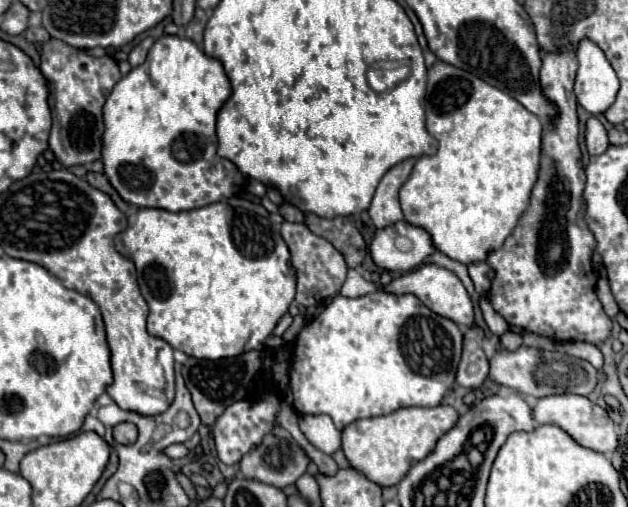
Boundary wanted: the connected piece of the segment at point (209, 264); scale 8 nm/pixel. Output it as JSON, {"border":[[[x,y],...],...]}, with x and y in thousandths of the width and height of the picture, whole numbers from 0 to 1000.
{"border":[[[336,400],[336,404],[317,408],[317,412],[288,416],[288,420],[272,420],[272,416],[260,416],[260,412],[221,412],[212,440],[209,440],[209,424],[205,424],[205,448],[183,467],[182,487],[196,507],[205,507],[209,515],[215,515],[225,582],[237,602],[237,625],[234,625],[237,661],[253,665],[253,669],[266,673],[275,688],[288,688],[298,700],[314,704],[314,708],[346,712],[346,708],[358,708],[358,704],[377,704],[393,688],[400,661],[403,661],[403,688],[412,684],[435,657],[441,633],[460,613],[460,602],[470,590],[470,554],[473,550],[470,550],[470,535],[460,519],[460,491],[457,491],[444,452],[425,428],[416,428],[393,412],[371,412],[368,404],[358,404],[358,400]]]}

